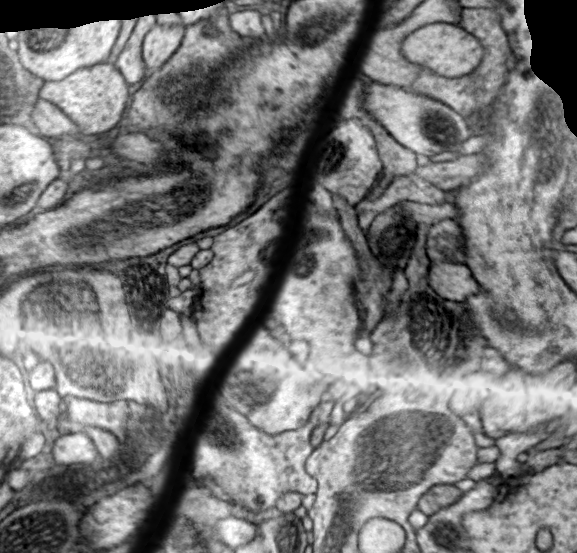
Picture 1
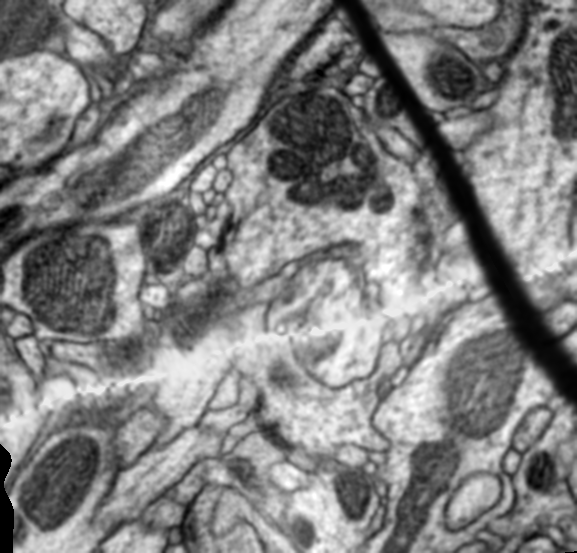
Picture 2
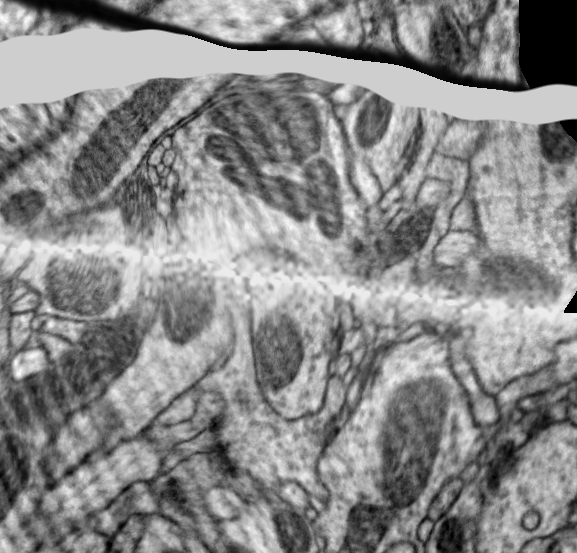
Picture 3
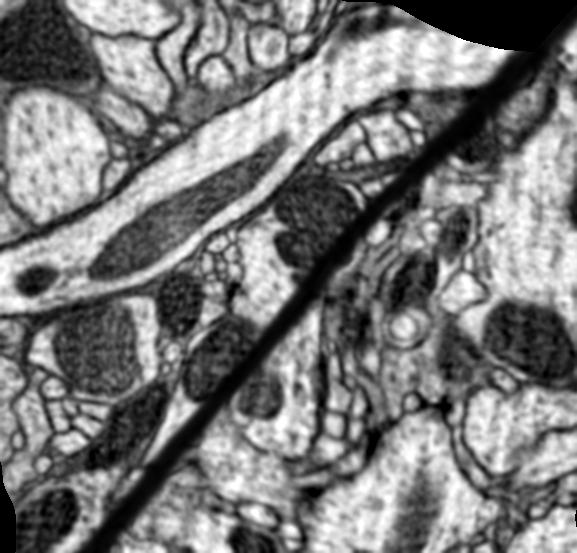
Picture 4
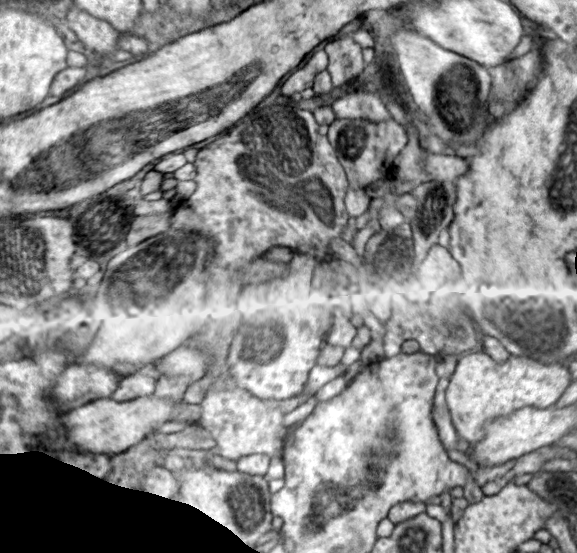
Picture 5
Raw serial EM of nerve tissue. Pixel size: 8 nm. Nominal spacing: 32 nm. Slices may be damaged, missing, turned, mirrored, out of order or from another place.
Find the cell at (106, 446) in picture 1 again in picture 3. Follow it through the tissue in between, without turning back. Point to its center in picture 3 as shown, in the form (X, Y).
(58, 348)

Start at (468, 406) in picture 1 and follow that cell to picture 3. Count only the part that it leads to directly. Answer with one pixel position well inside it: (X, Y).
(459, 341)

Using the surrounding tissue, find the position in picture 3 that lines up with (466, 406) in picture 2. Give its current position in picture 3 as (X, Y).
(395, 472)

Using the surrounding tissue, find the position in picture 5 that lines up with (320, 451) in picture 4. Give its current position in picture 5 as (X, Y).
(313, 381)

